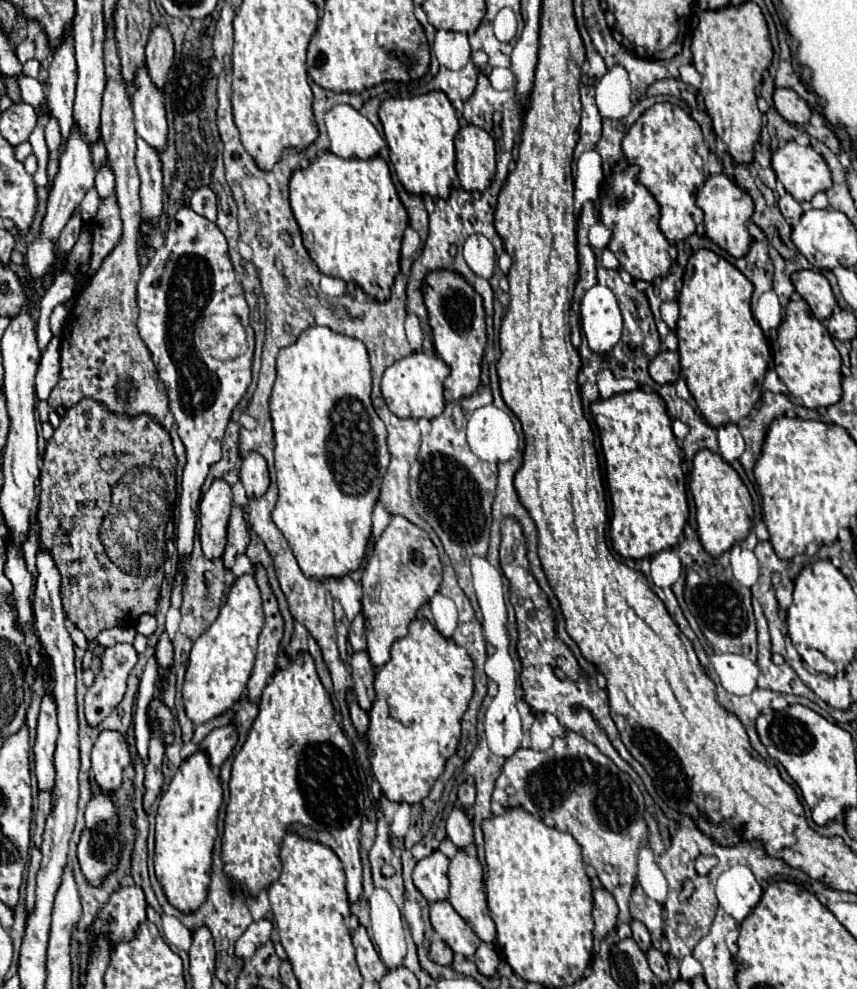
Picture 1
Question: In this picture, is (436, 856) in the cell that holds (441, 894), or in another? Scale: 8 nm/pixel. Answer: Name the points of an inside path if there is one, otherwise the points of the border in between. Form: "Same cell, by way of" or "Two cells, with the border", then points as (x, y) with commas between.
Same cell, by way of (438, 875)

